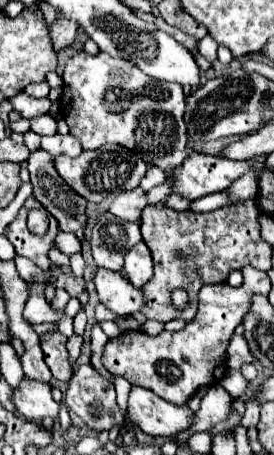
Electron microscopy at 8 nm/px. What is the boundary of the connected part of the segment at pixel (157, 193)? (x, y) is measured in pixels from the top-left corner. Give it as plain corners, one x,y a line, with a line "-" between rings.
169,182
156,186
147,192
148,205
154,205
160,202
165,202
167,196
171,194

